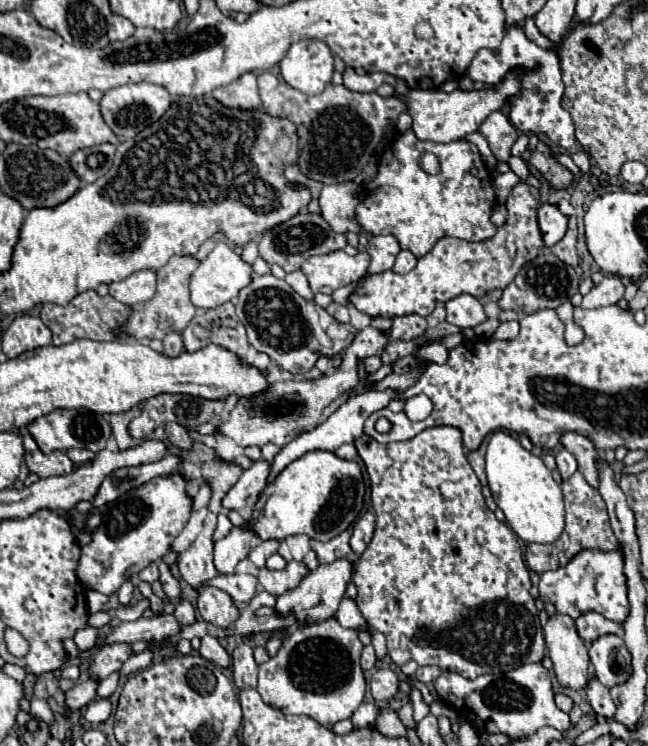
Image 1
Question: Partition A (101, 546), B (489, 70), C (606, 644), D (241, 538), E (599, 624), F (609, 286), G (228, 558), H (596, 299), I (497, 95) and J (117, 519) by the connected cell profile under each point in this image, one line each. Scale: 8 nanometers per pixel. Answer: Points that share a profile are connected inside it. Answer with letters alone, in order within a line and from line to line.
A J
B
C
D G
E
F H
I

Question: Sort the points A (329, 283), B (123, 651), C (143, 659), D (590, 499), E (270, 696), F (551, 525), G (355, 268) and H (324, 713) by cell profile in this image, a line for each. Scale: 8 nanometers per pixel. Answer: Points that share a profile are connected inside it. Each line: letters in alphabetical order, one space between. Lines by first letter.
A G
B
C
D
E H
F

